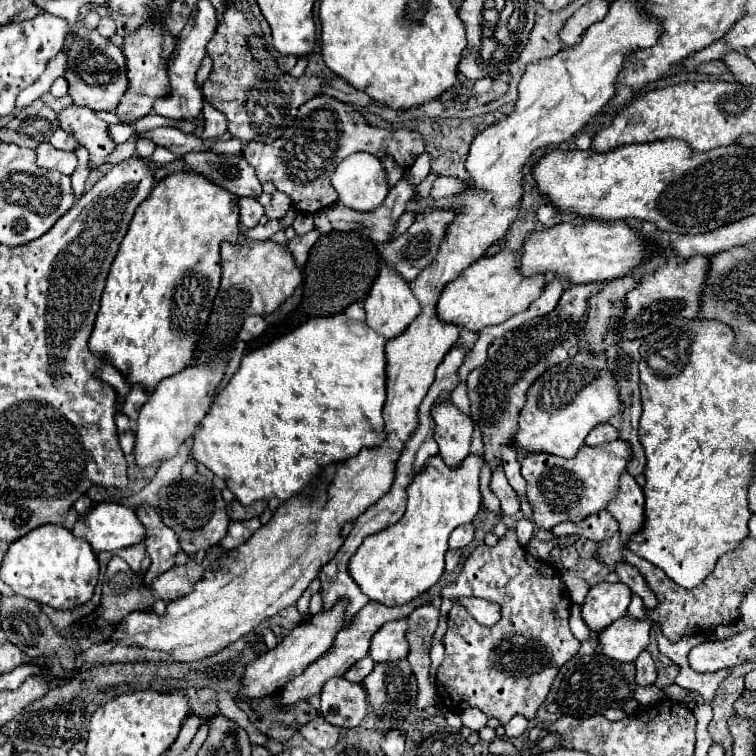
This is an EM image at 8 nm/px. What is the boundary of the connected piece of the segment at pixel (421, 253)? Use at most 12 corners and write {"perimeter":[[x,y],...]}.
{"perimeter":[[431,208],[383,248],[411,282],[435,258],[455,214]]}

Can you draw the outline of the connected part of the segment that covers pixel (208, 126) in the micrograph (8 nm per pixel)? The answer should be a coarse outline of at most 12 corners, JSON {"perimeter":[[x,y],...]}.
{"perimeter":[[211,104],[203,108],[203,140],[221,138],[227,120]]}

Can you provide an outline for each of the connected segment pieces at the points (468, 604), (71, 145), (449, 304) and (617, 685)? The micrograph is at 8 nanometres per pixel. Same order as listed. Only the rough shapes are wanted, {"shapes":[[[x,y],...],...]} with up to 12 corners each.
{"shapes":[[[459,598],[483,626],[501,618],[501,606],[483,598]],[[65,130],[49,140],[57,150],[75,152],[79,142]],[[521,252],[477,260],[439,298],[443,322],[503,324],[547,286]],[[601,652],[571,658],[553,692],[563,716],[621,708],[635,666]]]}

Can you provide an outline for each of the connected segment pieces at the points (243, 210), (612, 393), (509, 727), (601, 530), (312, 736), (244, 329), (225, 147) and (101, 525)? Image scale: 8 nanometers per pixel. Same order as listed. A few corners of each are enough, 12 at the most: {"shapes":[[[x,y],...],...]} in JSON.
{"shapes":[[[237,198],[239,222],[257,226],[263,206],[255,198]],[[579,352],[531,384],[511,446],[573,458],[621,414],[605,358]],[[513,716],[505,724],[505,736],[517,738],[527,730],[527,718]],[[609,510],[587,516],[583,522],[563,522],[555,536],[577,534],[601,542],[619,532]],[[313,718],[299,734],[319,750],[337,744],[339,730],[323,718]],[[247,316],[239,340],[259,338],[265,332],[263,316]],[[237,138],[215,142],[213,150],[239,154],[241,142]],[[97,504],[71,532],[95,552],[129,548],[147,536],[135,512]]]}

